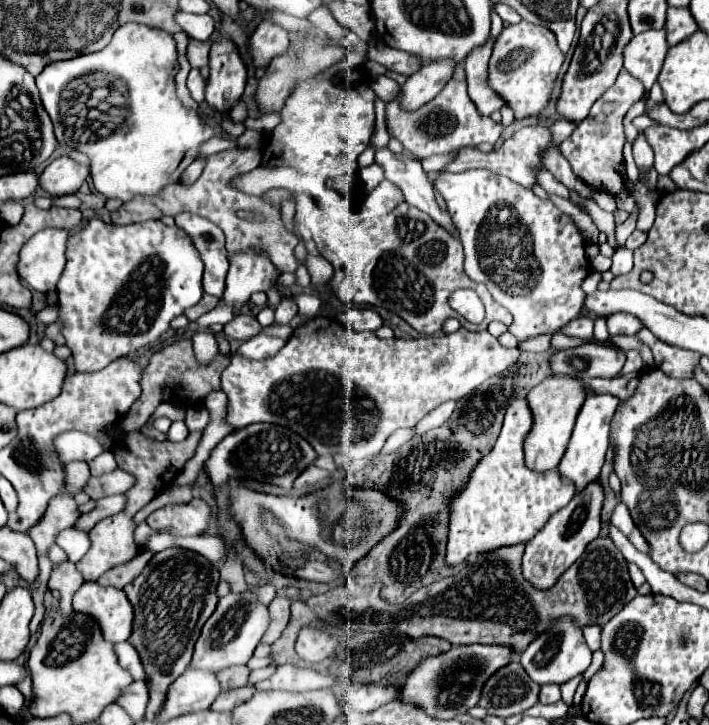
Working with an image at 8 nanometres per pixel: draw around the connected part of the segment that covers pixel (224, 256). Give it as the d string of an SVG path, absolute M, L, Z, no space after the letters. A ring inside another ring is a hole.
M178 213L174 221L190 235L194 247L198 249L204 261L204 279L202 279L204 293L222 297L224 279L228 273L228 251L224 247L222 229L212 221L194 213Z

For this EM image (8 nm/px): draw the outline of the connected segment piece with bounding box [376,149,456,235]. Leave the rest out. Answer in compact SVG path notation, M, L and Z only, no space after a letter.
M376 149L376 163L384 169L384 177L398 185L404 193L404 201L412 207L418 207L434 219L442 229L456 235L456 227L448 215L442 211L434 199L434 189L426 179L426 173L416 159L398 159L388 149Z

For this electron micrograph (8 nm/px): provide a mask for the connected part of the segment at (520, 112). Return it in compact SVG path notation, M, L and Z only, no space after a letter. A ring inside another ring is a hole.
M520 21L516 25L504 27L500 33L492 57L490 57L490 87L514 109L516 119L538 115L550 101L554 79L564 61L564 53L558 49L556 37L550 29Z

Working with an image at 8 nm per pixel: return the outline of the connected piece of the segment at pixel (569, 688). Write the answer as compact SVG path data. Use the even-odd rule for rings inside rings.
M580 673L580 677L572 677L570 681L566 681L564 685L562 685L562 699L568 703L568 705L572 705L572 697L574 697L574 691L576 691L576 687L578 687L578 683L582 681L582 673Z

